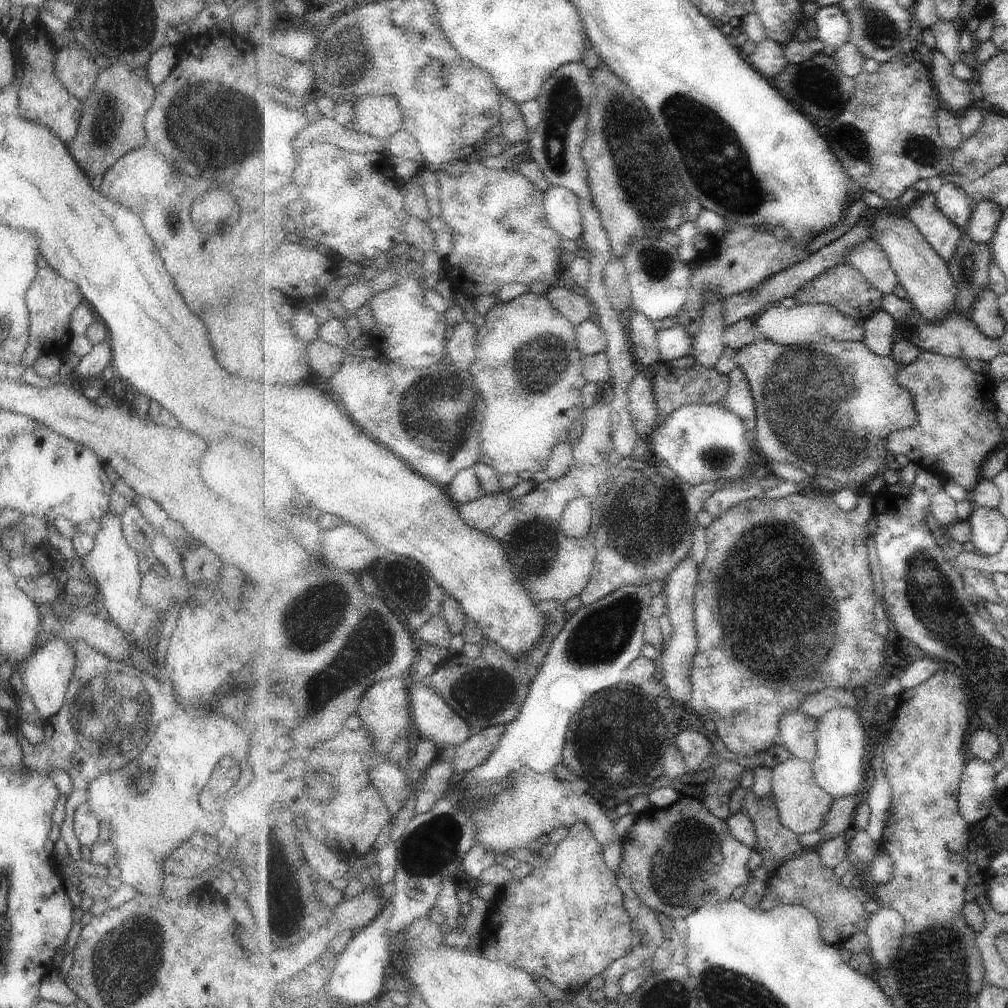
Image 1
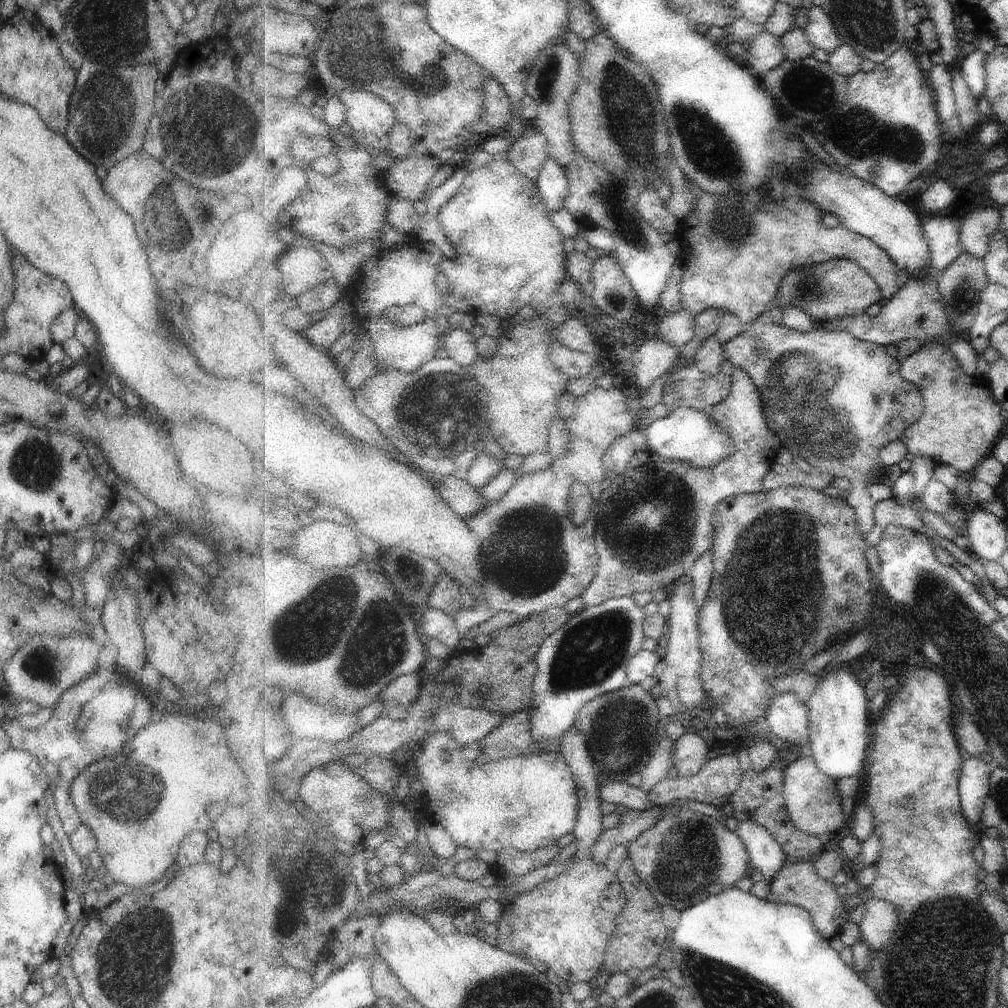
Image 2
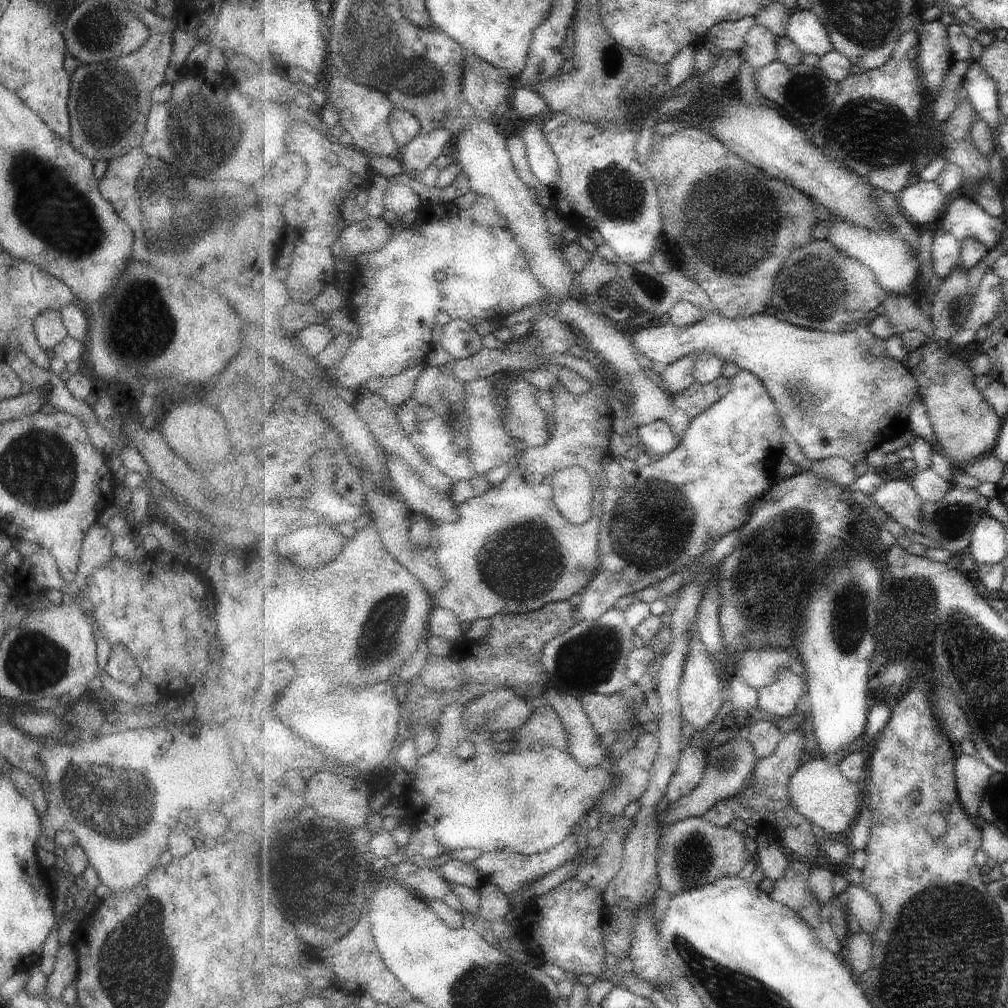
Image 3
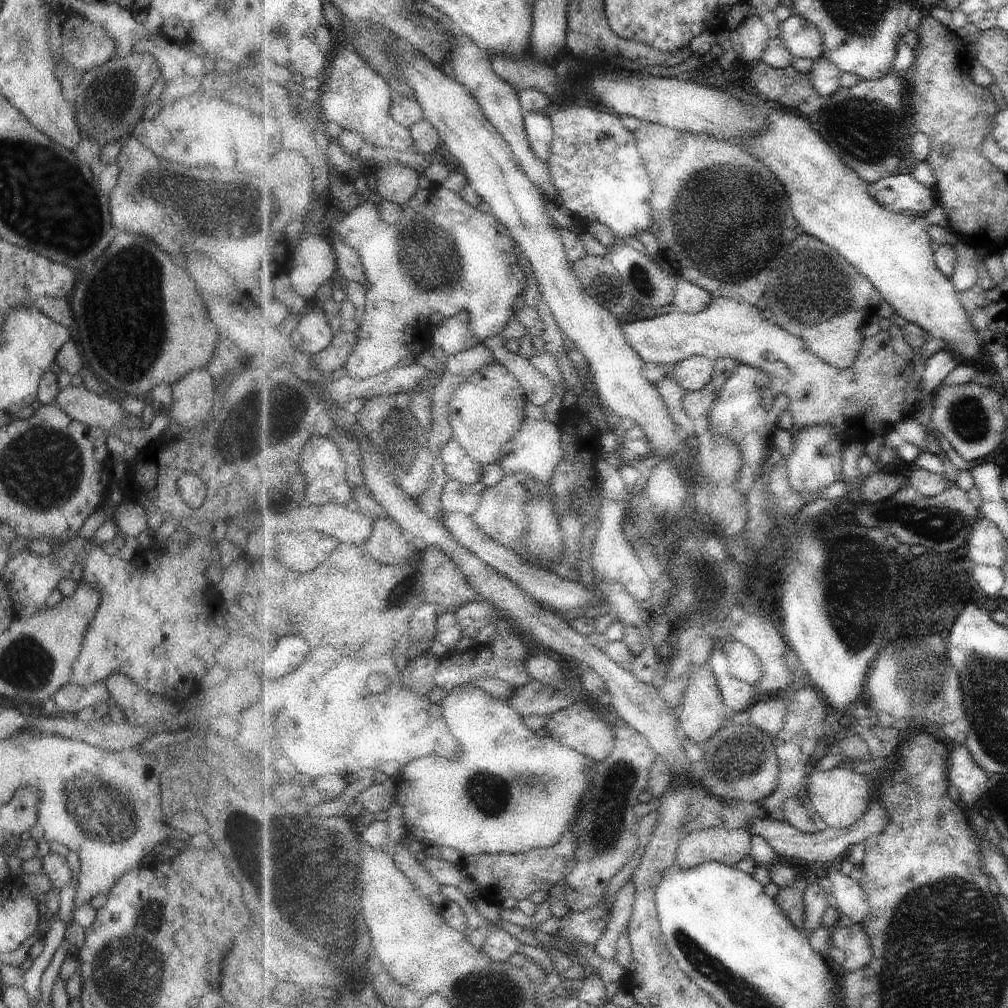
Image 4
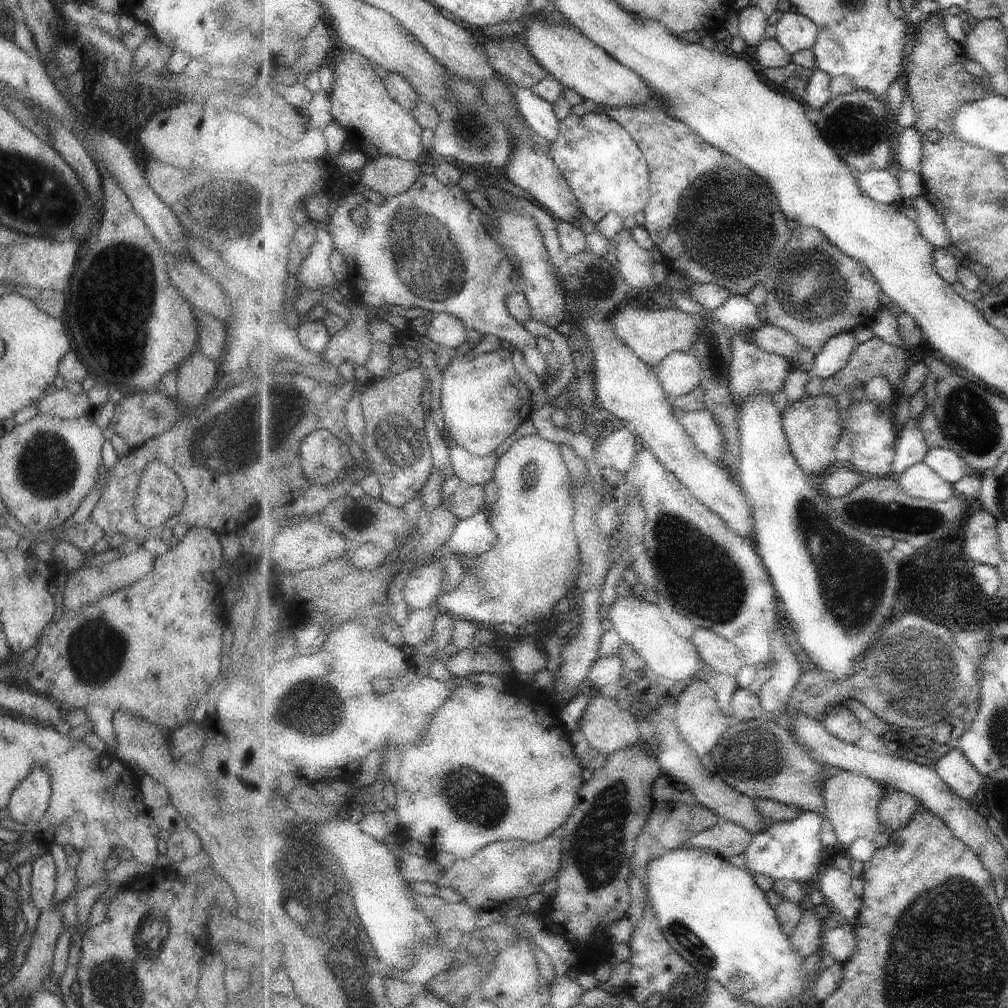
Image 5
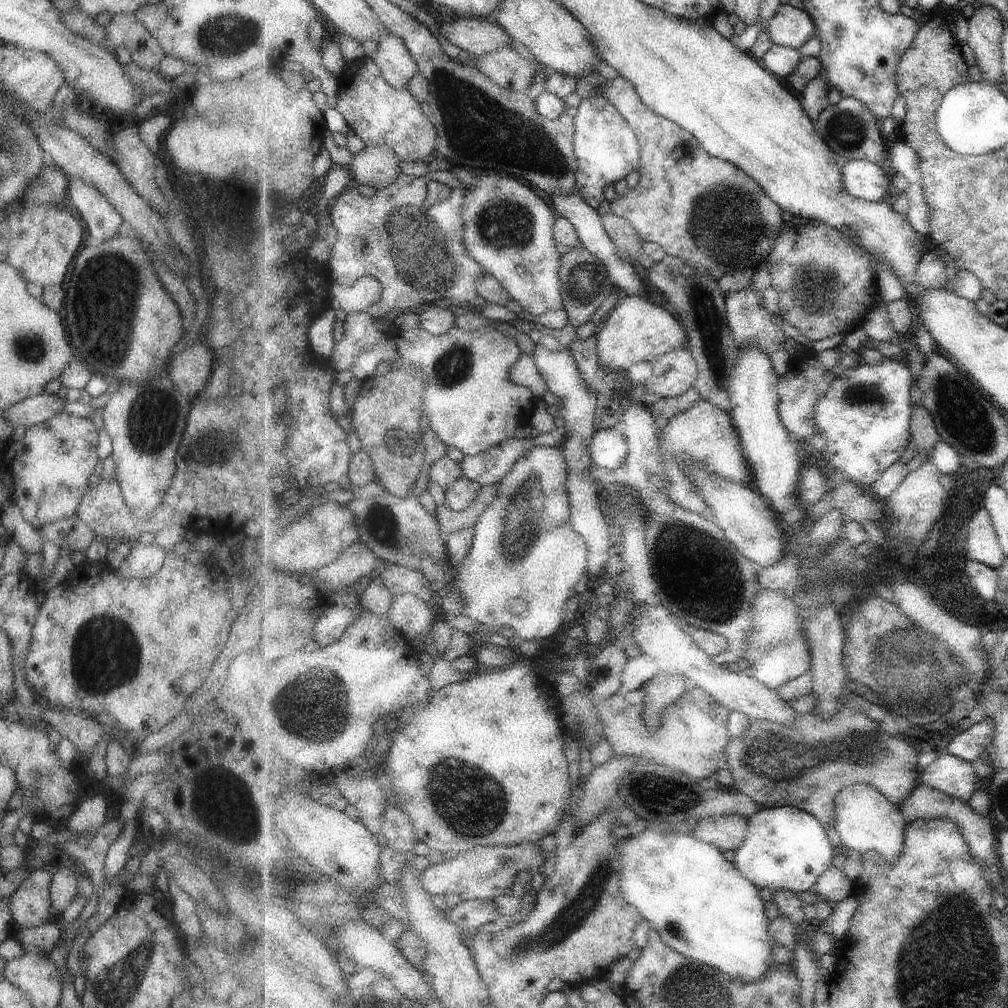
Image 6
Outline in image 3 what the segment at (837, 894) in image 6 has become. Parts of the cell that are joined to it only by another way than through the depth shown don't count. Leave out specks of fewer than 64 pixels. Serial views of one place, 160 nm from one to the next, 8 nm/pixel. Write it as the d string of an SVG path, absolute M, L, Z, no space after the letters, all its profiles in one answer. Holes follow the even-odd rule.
M847 886L848 900L845 904L847 914L853 914L861 927L861 932L875 934L883 922L884 908L880 900L862 886Z

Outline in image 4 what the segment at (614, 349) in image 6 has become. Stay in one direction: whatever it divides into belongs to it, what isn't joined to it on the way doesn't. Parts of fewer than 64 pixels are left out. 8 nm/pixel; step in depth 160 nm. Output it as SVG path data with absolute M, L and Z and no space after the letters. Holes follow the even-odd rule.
M721 298L721 300L715 299L707 309L699 314L676 310L657 318L629 322L629 324L623 325L623 328L629 345L647 363L671 367L689 356L702 355L713 361L717 358L727 357L765 370L773 378L773 384L775 386L781 384L782 394L791 400L789 408L787 408L792 415L792 427L789 432L797 432L807 426L827 424L827 426L833 426L840 431L856 425L860 431L867 434L873 430L873 424L884 424L888 430L891 425L903 420L906 414L903 412L903 404L905 404L907 388L913 380L914 365L909 364L903 356L897 354L892 345L892 337L887 331L864 338L857 362L851 368L841 369L833 364L827 364L821 360L821 357L809 352L805 341L801 340L799 336L793 336L785 328L779 328L771 319L765 318L764 320L761 311L761 305Z

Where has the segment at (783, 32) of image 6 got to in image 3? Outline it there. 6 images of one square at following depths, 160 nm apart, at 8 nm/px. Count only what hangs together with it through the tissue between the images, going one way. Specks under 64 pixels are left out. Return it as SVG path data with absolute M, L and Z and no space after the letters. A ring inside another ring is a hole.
M813 9L791 12L786 26L786 34L807 54L822 57L835 50L824 22Z

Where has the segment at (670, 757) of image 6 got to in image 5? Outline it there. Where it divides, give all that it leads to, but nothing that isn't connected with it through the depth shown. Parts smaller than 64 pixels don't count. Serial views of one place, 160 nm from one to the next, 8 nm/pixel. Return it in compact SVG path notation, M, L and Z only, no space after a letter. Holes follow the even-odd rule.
M701 680L692 681L678 696L672 715L684 742L687 742L687 746L697 754L697 758L711 754L721 744L722 739L735 723L729 714L724 714L721 710L713 688L709 688L709 684L705 684ZM598 695L591 699L579 721L579 732L589 747L603 755L613 755L635 746L641 731L631 712L619 709L613 698Z

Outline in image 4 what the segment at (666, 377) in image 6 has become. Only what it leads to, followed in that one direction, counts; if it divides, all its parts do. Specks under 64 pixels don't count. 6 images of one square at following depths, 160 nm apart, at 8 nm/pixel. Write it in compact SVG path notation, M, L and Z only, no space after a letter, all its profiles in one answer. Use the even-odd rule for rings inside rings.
M696 355L677 362L677 368L673 370L673 374L679 386L683 386L685 392L691 392L706 388L713 380L713 370L715 370L713 360Z

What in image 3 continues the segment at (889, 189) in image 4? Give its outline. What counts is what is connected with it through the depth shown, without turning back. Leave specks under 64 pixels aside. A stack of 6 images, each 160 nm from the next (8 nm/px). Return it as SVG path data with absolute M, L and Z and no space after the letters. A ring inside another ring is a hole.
M919 181L896 194L899 212L915 226L941 221L948 206L941 186L934 181Z

